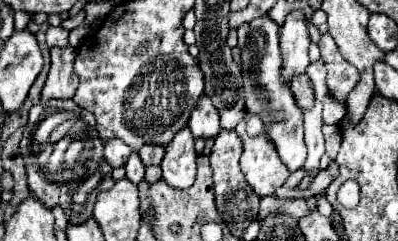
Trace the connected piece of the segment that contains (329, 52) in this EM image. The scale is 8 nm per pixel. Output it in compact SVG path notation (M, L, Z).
M323 34L317 44L321 50L321 60L327 66L327 86L331 90L331 96L337 100L347 100L349 92L359 82L357 68L345 62L331 34Z

